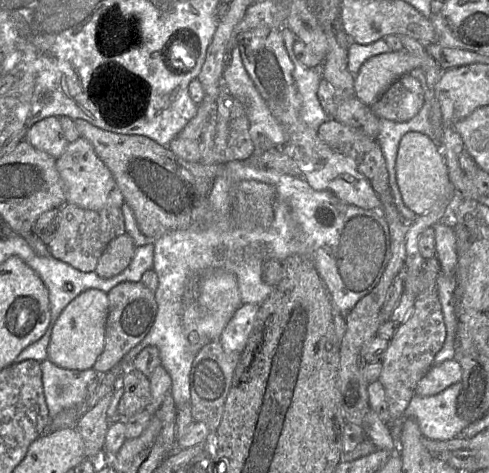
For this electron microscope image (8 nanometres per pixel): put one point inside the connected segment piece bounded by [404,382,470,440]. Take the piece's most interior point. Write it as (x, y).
(436, 415)

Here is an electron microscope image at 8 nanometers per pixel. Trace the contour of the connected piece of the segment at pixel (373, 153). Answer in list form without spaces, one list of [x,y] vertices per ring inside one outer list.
[[[329,119],[318,130],[319,138],[335,152],[350,158],[370,182],[381,206],[392,203],[388,173],[377,142],[358,129]]]

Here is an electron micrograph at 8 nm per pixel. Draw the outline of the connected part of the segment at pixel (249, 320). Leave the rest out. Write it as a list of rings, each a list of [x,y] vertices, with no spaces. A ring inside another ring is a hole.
[[[242,304],[224,328],[219,342],[227,352],[241,353],[252,332],[259,305]]]

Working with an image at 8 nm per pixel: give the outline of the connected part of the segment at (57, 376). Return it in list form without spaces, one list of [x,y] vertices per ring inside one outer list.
[[[49,358],[41,361],[40,366],[50,419],[64,409],[81,405],[88,394],[89,384],[98,377],[93,368],[65,369],[55,365]]]

